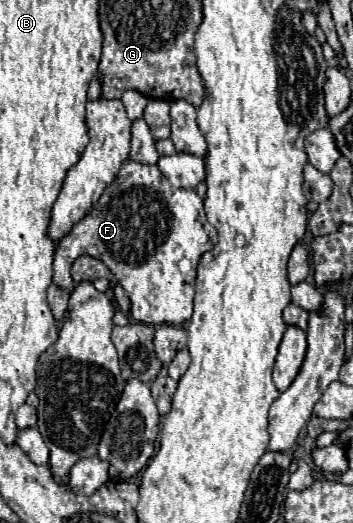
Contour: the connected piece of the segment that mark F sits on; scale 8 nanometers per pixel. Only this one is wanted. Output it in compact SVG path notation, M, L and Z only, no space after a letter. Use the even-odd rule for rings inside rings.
M126 160L116 176L116 180L102 192L100 200L92 210L72 226L72 230L58 242L54 256L54 282L66 288L66 278L70 276L70 266L78 256L94 256L106 264L112 272L110 290L120 284L130 298L130 318L142 324L174 324L180 326L192 316L194 300L194 278L200 256L206 250L212 250L218 242L216 228L206 220L202 198L192 188L176 188L160 174L158 166L140 164ZM182 260L188 260L188 266L180 266Z

